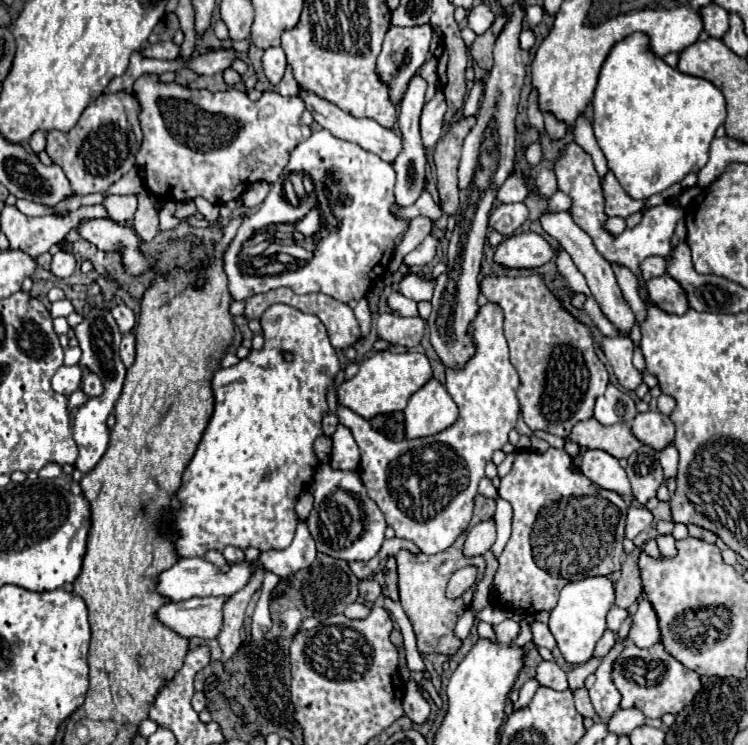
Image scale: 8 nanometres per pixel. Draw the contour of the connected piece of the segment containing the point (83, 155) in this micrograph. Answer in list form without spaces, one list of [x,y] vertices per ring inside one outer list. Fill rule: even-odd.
[[[104,93],[98,101],[90,103],[76,127],[68,133],[50,131],[46,133],[46,153],[62,167],[76,195],[104,193],[114,181],[132,169],[134,155],[142,143],[142,129],[138,121],[140,105],[132,93]]]

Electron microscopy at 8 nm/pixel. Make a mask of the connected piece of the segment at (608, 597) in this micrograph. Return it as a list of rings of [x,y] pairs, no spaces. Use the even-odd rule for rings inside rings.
[[[588,577],[568,583],[558,597],[558,605],[550,611],[550,631],[562,651],[564,659],[572,665],[582,665],[592,657],[596,641],[606,631],[606,613],[614,605],[614,585],[610,577]]]

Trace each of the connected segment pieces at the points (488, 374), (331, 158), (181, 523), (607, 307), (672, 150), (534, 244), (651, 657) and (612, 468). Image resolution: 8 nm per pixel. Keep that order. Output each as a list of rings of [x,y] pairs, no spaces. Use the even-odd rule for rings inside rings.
[[[486,303],[480,307],[476,319],[470,323],[470,337],[476,347],[472,359],[460,369],[446,369],[446,389],[458,405],[458,419],[448,429],[424,437],[424,439],[404,439],[390,441],[370,427],[370,423],[356,415],[352,409],[338,405],[338,421],[346,425],[358,447],[360,447],[360,479],[368,489],[368,497],[380,507],[386,523],[396,531],[396,537],[410,539],[422,553],[440,553],[448,549],[468,527],[472,517],[472,501],[478,493],[478,481],[484,477],[484,467],[492,459],[496,449],[508,443],[508,433],[514,429],[520,405],[516,391],[520,385],[518,373],[508,359],[508,345],[502,331],[504,313],[496,303]],[[418,455],[436,455],[436,481],[424,491],[426,501],[416,501],[410,491],[398,483],[398,475],[404,469],[416,471]]]
[[[326,129],[312,133],[310,139],[296,147],[288,167],[272,185],[268,197],[254,215],[244,219],[234,241],[224,253],[224,271],[228,275],[232,299],[248,299],[276,287],[288,287],[298,295],[320,291],[342,303],[364,297],[370,283],[372,286],[376,277],[383,276],[384,269],[388,269],[390,253],[398,247],[408,229],[408,221],[398,221],[388,211],[388,207],[394,203],[394,183],[396,173],[392,165],[382,161],[378,155],[364,151],[356,143],[336,139]],[[304,179],[310,179],[310,183],[312,179],[320,179],[322,197],[332,197],[330,209],[336,223],[328,225],[328,233],[316,243],[312,259],[298,271],[284,271],[282,275],[244,275],[238,265],[238,253],[246,239],[254,237],[260,229],[270,225],[296,223],[318,205],[318,185],[308,191]]]
[[[272,305],[270,309],[264,311],[260,323],[262,323],[262,329],[264,329],[264,347],[262,347],[262,351],[252,351],[238,365],[228,367],[228,369],[220,369],[220,371],[214,373],[214,381],[212,381],[214,401],[216,401],[214,415],[212,415],[206,431],[204,431],[204,437],[202,437],[202,441],[200,441],[200,445],[198,445],[192,461],[188,463],[188,467],[186,467],[186,471],[182,475],[182,485],[176,491],[176,499],[180,501],[180,505],[176,509],[172,509],[174,523],[168,527],[168,531],[172,535],[174,551],[176,551],[178,557],[204,557],[208,551],[224,551],[228,545],[234,545],[234,547],[240,547],[240,549],[256,547],[260,551],[286,549],[292,543],[292,539],[294,539],[296,523],[298,523],[296,513],[294,513],[294,505],[296,505],[298,495],[310,485],[310,479],[314,477],[314,471],[318,467],[318,459],[316,459],[316,455],[312,451],[312,443],[314,443],[314,439],[318,435],[322,435],[322,415],[328,411],[326,389],[334,381],[336,373],[340,371],[340,363],[338,363],[334,347],[328,341],[326,327],[322,325],[322,321],[316,315],[302,313],[302,311],[298,311],[294,307],[288,307],[288,305]],[[284,351],[292,353],[294,359],[286,361],[282,357]]]
[[[562,211],[562,213],[542,213],[542,215],[540,215],[540,225],[542,225],[542,229],[544,229],[548,235],[552,235],[552,237],[560,243],[562,249],[566,249],[566,251],[570,253],[570,257],[572,257],[574,265],[578,267],[578,271],[586,277],[588,287],[590,287],[590,291],[592,291],[592,297],[598,301],[602,313],[604,313],[606,319],[614,325],[614,329],[620,331],[622,335],[630,337],[630,331],[632,331],[632,327],[636,325],[634,311],[630,309],[630,305],[628,305],[626,299],[622,297],[622,291],[620,291],[620,287],[618,287],[616,275],[614,275],[614,271],[612,271],[612,265],[596,251],[590,235],[588,235],[586,231],[582,231],[582,229],[574,223],[574,219],[570,217],[570,213],[566,213],[566,211]]]
[[[632,33],[610,49],[600,69],[592,107],[594,133],[608,161],[608,169],[616,175],[618,183],[630,197],[642,201],[682,181],[688,173],[698,173],[708,161],[708,147],[716,129],[726,119],[726,101],[720,89],[706,79],[670,67],[652,51],[650,39],[644,33]]]
[[[518,233],[504,239],[496,251],[494,261],[508,269],[536,269],[554,257],[550,243],[536,233]]]
[[[628,643],[622,655],[614,661],[612,679],[622,693],[622,709],[636,707],[650,719],[662,717],[666,713],[680,713],[688,703],[692,703],[702,687],[700,675],[696,675],[692,669],[686,669],[678,659],[668,655],[662,643],[656,643],[650,649],[640,649],[634,643]]]
[[[584,449],[580,453],[580,471],[596,485],[616,491],[622,497],[630,499],[632,489],[626,477],[626,471],[620,467],[618,459],[608,455],[602,449]]]

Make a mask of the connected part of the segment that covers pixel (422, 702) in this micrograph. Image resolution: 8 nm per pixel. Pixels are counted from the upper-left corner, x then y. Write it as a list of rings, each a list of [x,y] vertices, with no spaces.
[[[408,681],[406,685],[406,695],[404,695],[404,711],[412,719],[412,723],[424,723],[428,721],[430,715],[430,705],[428,701],[420,695],[416,681]]]

